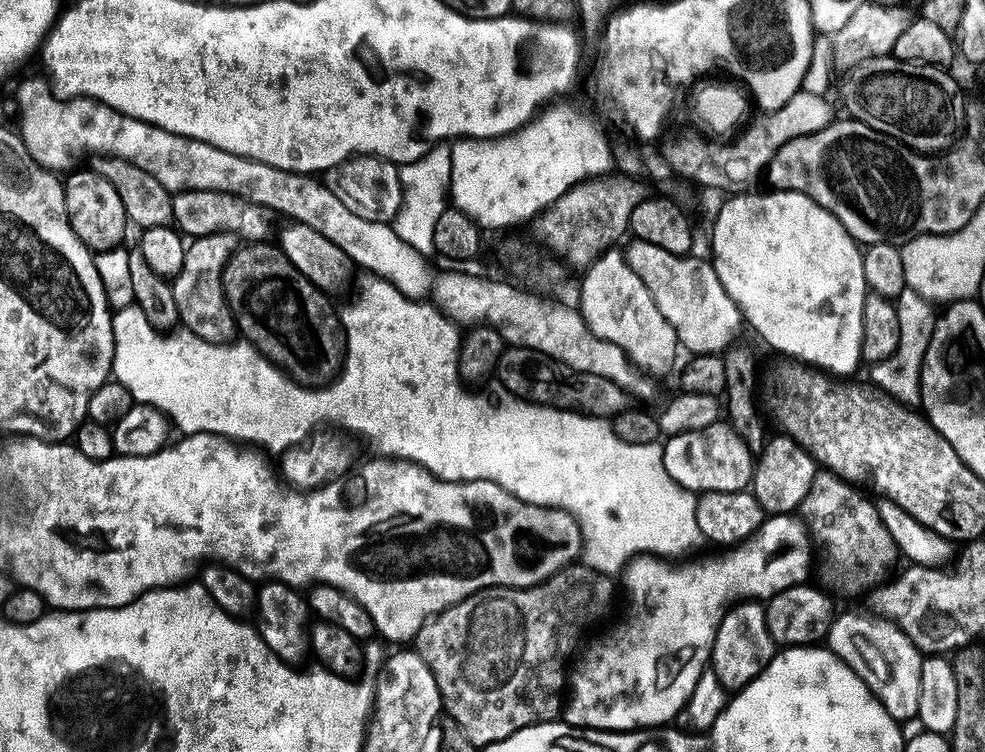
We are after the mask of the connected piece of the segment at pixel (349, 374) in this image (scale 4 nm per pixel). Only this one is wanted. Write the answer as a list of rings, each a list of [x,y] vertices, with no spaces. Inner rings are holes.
[[[372,278],[369,279],[368,284],[368,292],[364,298],[364,300],[356,300],[353,304],[348,304],[343,309],[342,307],[339,309],[338,312],[338,319],[340,321],[340,326],[342,329],[342,339],[344,341],[344,358],[340,366],[339,372],[336,373],[334,379],[323,385],[323,386],[305,386],[303,384],[299,384],[296,380],[292,379],[291,376],[288,375],[287,372],[284,371],[283,368],[277,368],[275,364],[271,364],[267,358],[265,358],[259,350],[253,344],[249,344],[247,342],[239,342],[240,344],[236,344],[237,342],[229,342],[226,344],[211,344],[210,342],[206,342],[202,338],[198,338],[194,333],[189,332],[187,330],[158,330],[156,325],[152,324],[147,318],[146,314],[142,312],[139,306],[136,303],[125,304],[124,307],[115,309],[113,318],[112,318],[112,329],[114,330],[114,362],[112,363],[112,376],[119,381],[122,386],[126,386],[126,390],[130,390],[130,394],[132,395],[133,401],[138,404],[150,404],[152,407],[157,408],[159,412],[163,412],[165,416],[168,417],[169,421],[173,425],[176,424],[181,429],[179,430],[181,433],[184,434],[191,434],[193,432],[212,432],[216,436],[226,436],[229,440],[233,442],[243,442],[245,445],[248,446],[255,446],[257,449],[265,450],[264,448],[269,448],[272,452],[278,452],[277,454],[283,453],[283,448],[288,448],[287,450],[295,449],[297,446],[305,443],[306,437],[309,435],[307,434],[308,431],[311,430],[312,427],[315,426],[316,423],[319,422],[320,419],[323,418],[324,415],[327,414],[330,419],[340,422],[341,426],[345,428],[346,431],[352,432],[357,428],[358,431],[361,432],[362,435],[368,439],[368,444],[370,447],[373,448],[375,455],[380,458],[395,458],[398,460],[410,460],[413,464],[420,464],[427,472],[431,472],[433,476],[438,477],[439,480],[489,480],[490,482],[494,482],[498,486],[502,486],[502,490],[506,490],[510,494],[514,494],[518,499],[525,500],[528,504],[537,504],[538,506],[542,506],[543,508],[562,508],[564,511],[569,512],[572,517],[576,520],[576,525],[580,527],[580,538],[582,541],[582,560],[587,567],[591,568],[592,571],[598,572],[601,574],[613,574],[612,572],[619,573],[621,569],[623,569],[624,565],[628,563],[629,560],[632,559],[633,556],[639,556],[641,554],[655,554],[661,558],[680,558],[676,556],[680,556],[683,552],[688,552],[691,550],[692,547],[695,546],[696,543],[702,540],[700,535],[700,531],[698,530],[698,518],[696,517],[696,498],[697,493],[692,492],[688,488],[683,488],[678,482],[674,482],[674,478],[670,478],[670,474],[666,470],[666,466],[664,465],[664,449],[661,447],[659,443],[654,444],[631,444],[630,442],[622,442],[622,438],[618,438],[614,434],[614,430],[612,429],[611,423],[607,419],[601,418],[599,416],[585,416],[583,412],[579,410],[569,410],[567,408],[554,408],[550,404],[538,404],[530,400],[521,400],[519,396],[513,396],[511,392],[504,390],[501,391],[501,396],[483,396],[480,392],[467,392],[464,389],[465,381],[462,379],[460,374],[460,345],[462,343],[462,332],[459,327],[450,319],[449,316],[445,316],[443,312],[440,311],[439,308],[436,307],[435,303],[429,302],[427,299],[424,298],[413,298],[410,296],[404,296],[403,293],[399,292],[393,284],[390,282],[386,282],[385,280],[379,278]]]

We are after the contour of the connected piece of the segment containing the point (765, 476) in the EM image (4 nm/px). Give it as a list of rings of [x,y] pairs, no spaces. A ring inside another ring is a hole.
[[[769,435],[754,460],[750,491],[765,514],[782,516],[799,509],[818,471],[812,455],[793,436]],[[760,456],[760,457],[759,457]]]

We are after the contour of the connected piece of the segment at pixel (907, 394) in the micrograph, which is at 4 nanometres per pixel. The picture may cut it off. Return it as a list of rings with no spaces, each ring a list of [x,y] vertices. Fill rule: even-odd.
[[[905,287],[904,291],[894,300],[896,314],[898,316],[898,346],[890,358],[880,360],[877,364],[871,365],[872,371],[871,383],[879,391],[888,396],[892,396],[901,404],[909,406],[919,405],[920,402],[920,375],[922,374],[922,362],[926,358],[928,343],[932,337],[932,331],[936,325],[938,315],[937,309],[932,301],[914,294],[914,290]]]

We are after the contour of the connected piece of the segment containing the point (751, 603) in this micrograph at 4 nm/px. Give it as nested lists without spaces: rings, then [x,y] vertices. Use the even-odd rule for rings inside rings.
[[[745,598],[729,607],[718,626],[712,647],[710,670],[729,693],[735,694],[750,682],[754,682],[754,678],[762,674],[762,670],[778,651],[778,645],[766,626],[764,610],[763,603]]]

